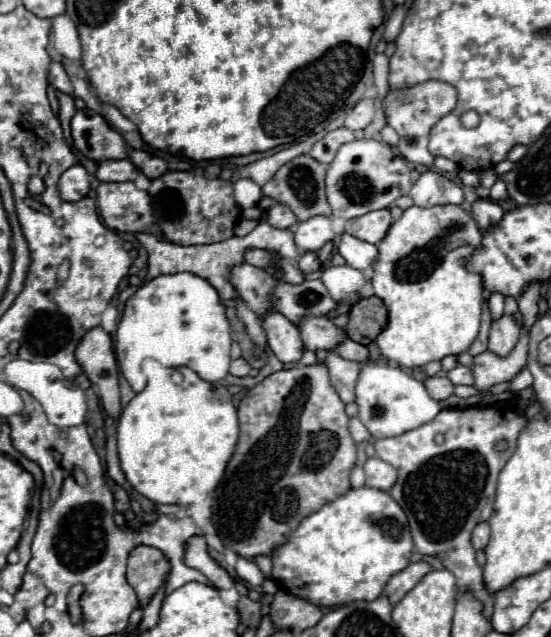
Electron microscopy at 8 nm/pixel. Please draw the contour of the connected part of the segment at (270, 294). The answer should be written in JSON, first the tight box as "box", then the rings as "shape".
{"box":[232,264,336,326],"shape":[[[240,264],[232,268],[232,284],[238,290],[240,298],[246,302],[246,306],[256,312],[258,316],[268,314],[270,310],[276,310],[280,314],[284,314],[290,322],[294,322],[296,326],[308,318],[308,316],[326,316],[330,310],[336,308],[336,302],[330,298],[326,286],[320,280],[310,280],[306,278],[300,284],[288,284],[284,280],[274,278],[270,272],[260,270],[256,266],[250,264]]]}

